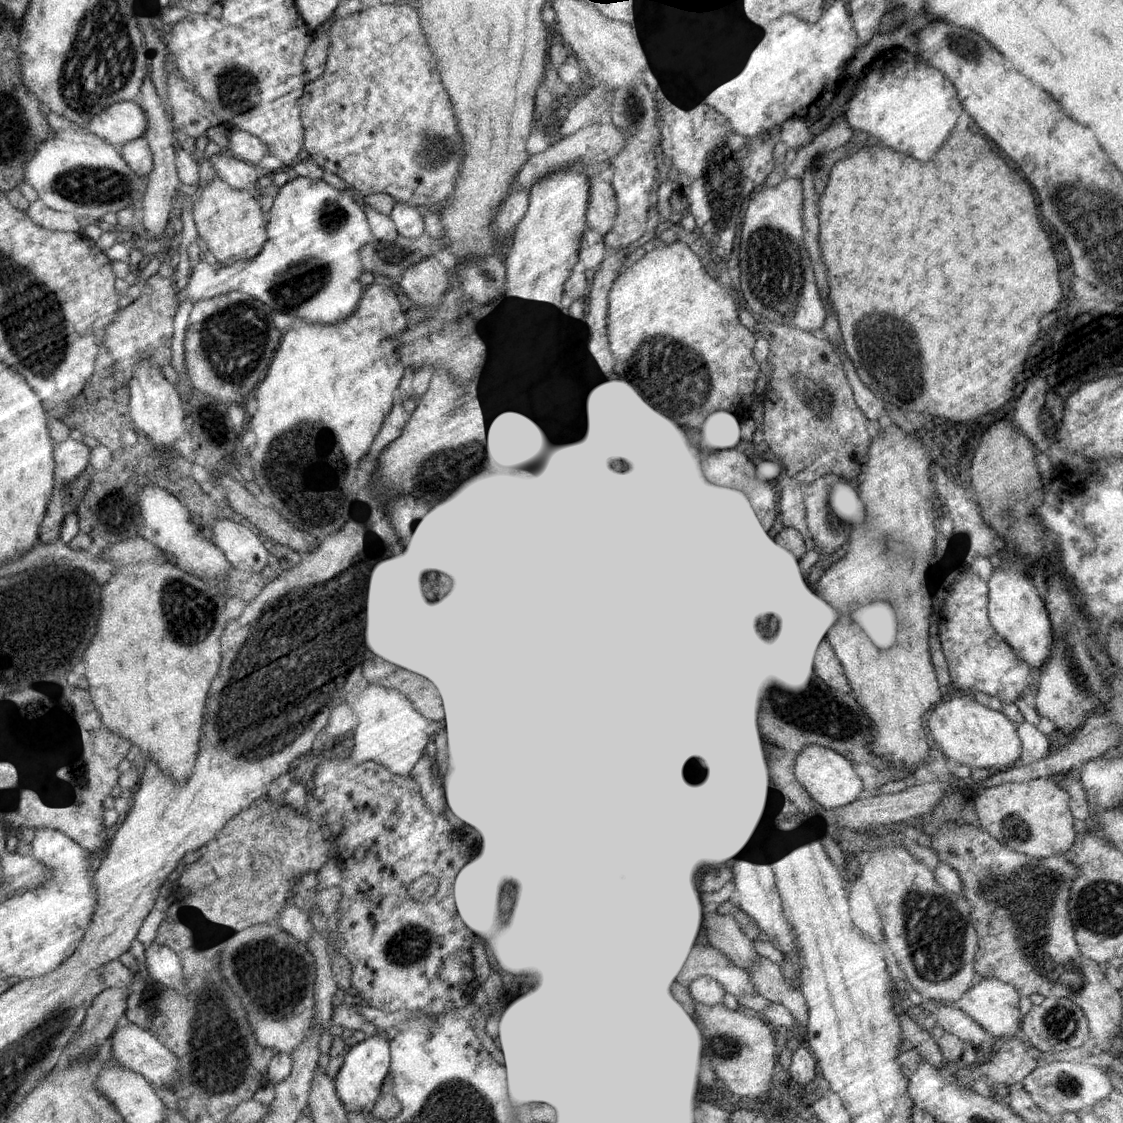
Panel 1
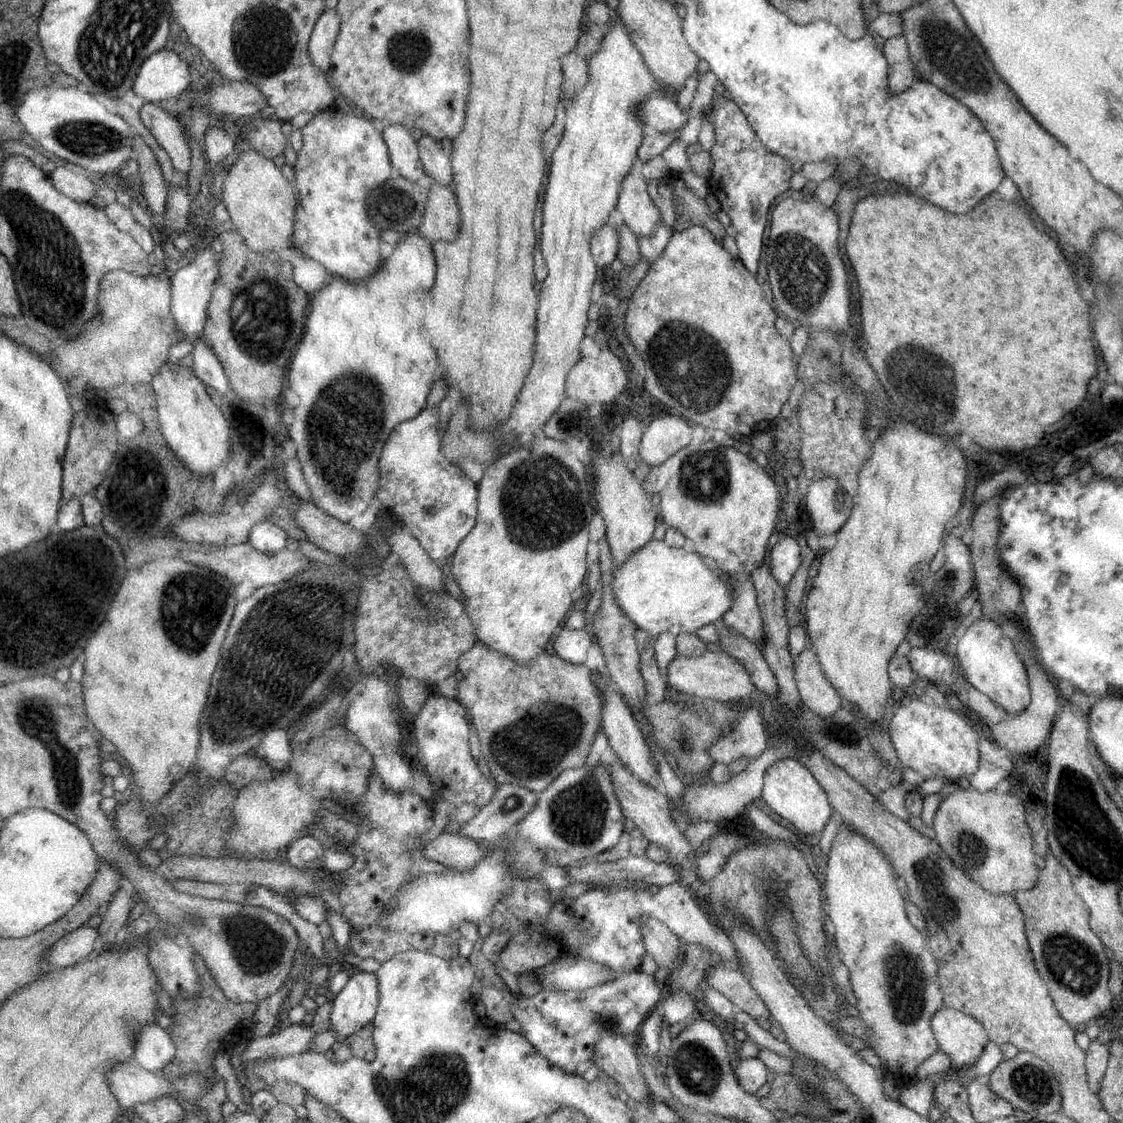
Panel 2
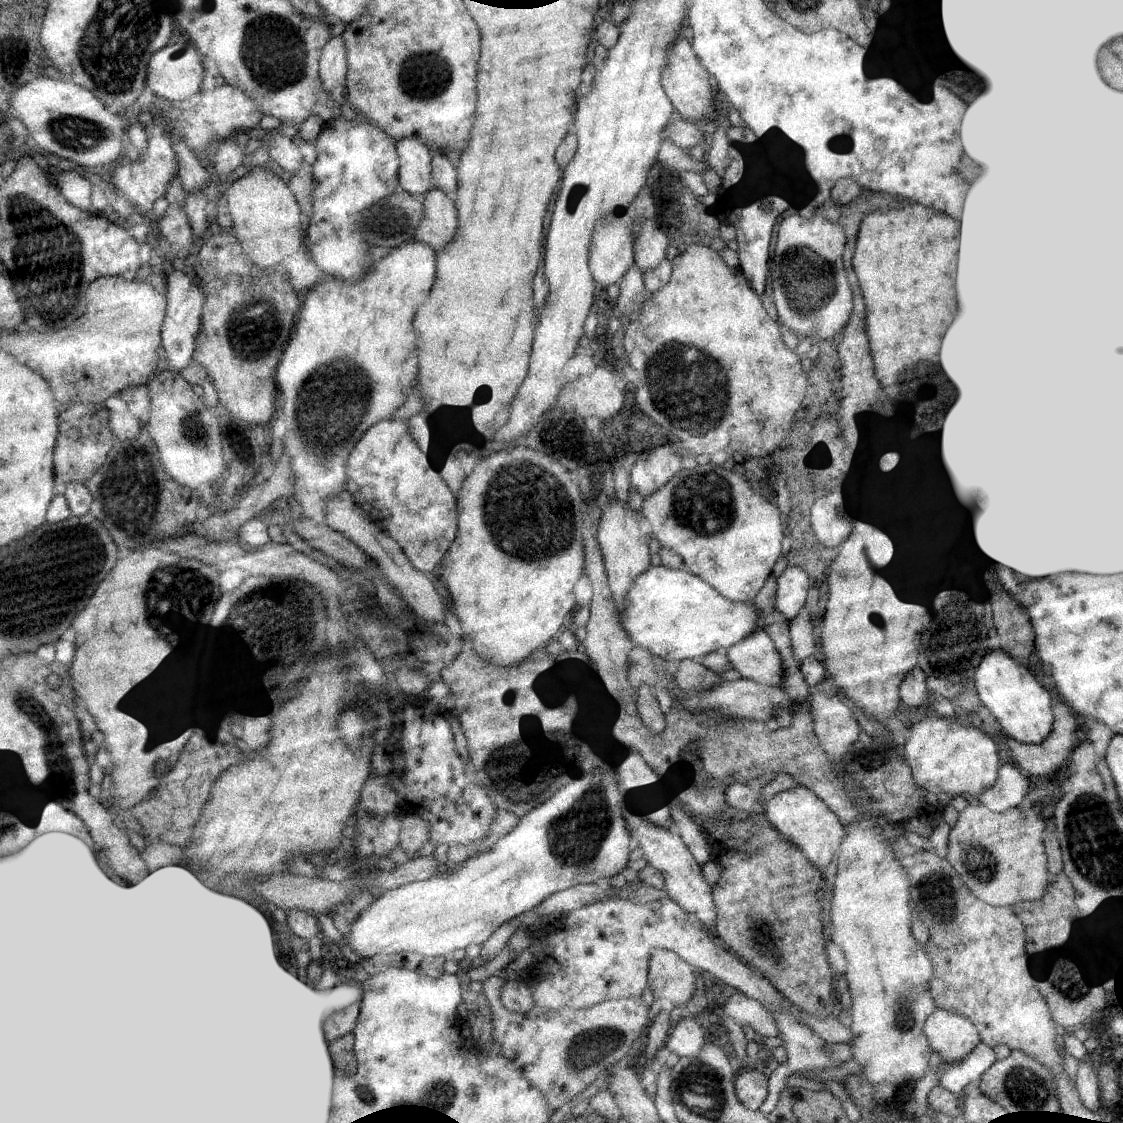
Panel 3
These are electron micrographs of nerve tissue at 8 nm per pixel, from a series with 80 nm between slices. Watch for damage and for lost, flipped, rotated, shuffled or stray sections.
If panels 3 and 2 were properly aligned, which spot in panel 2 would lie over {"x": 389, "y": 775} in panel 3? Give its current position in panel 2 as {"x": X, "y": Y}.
{"x": 406, "y": 762}

